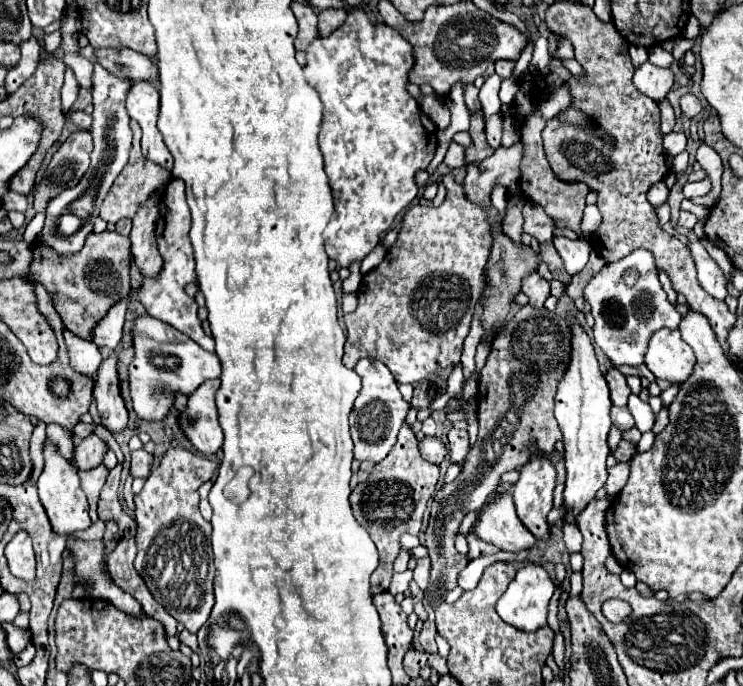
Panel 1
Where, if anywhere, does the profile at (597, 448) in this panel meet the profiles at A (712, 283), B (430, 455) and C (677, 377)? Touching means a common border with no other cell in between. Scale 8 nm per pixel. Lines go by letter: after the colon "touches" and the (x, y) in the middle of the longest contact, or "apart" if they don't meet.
A: apart
B: apart
C: apart

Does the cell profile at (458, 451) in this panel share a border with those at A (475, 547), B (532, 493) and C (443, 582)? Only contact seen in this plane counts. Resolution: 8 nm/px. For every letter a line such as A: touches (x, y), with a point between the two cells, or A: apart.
A: apart
B: apart
C: touches (465, 457)

